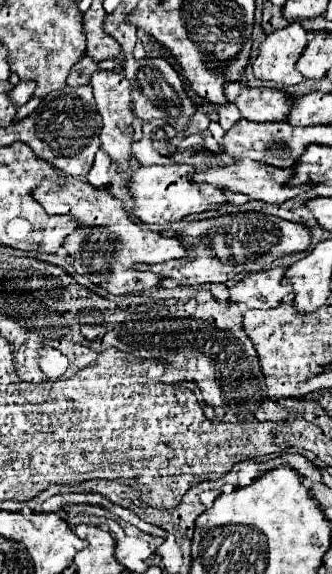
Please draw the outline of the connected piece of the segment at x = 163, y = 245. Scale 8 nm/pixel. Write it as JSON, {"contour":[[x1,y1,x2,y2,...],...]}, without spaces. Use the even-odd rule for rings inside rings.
{"contour":[[65,177,65,185,61,189,53,189,53,185,45,181,45,185,41,185,41,189,37,189,37,193,33,195,47,213,65,213,77,217,83,223,81,229,77,229,77,233,69,235,65,241,65,249,71,255,73,267,79,275,107,273,113,265,131,271,139,263,156,264,175,257,187,257,187,249,179,240,163,237,149,229,141,229,125,213,125,207,119,199,111,197,105,189,93,189,83,179]]}

